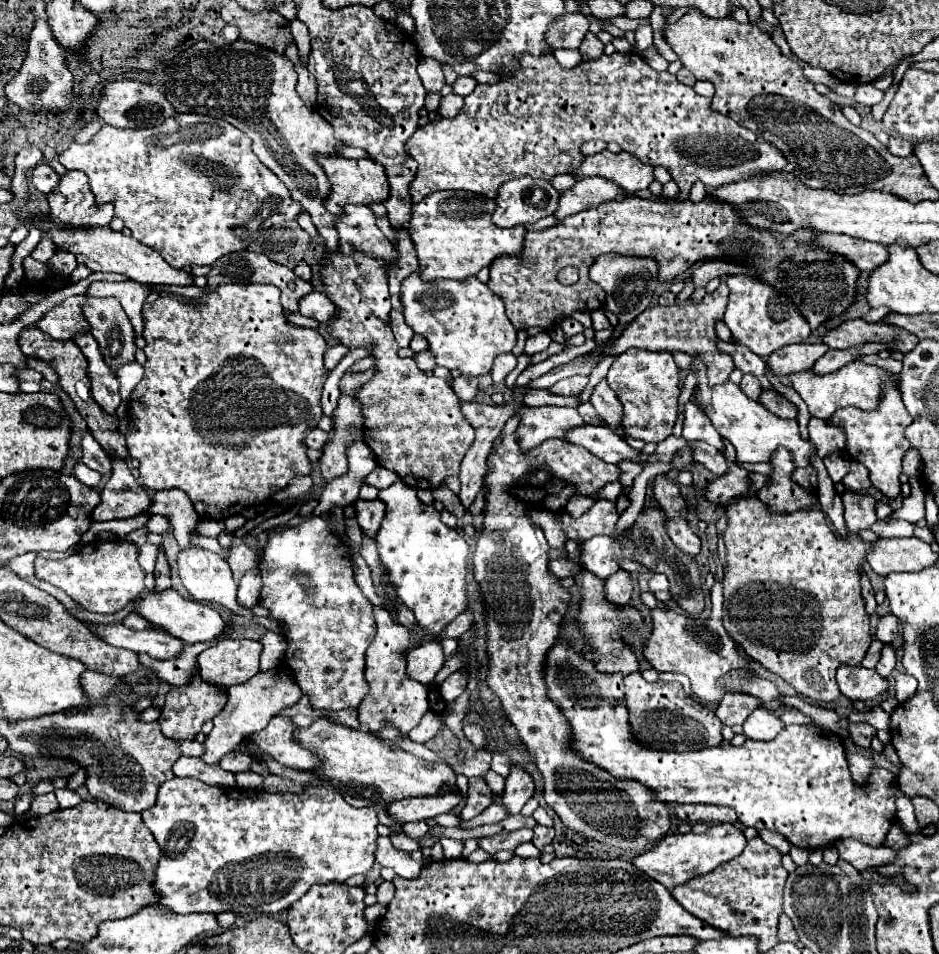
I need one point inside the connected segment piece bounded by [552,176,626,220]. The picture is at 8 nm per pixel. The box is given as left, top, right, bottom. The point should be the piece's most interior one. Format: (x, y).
(585, 193)

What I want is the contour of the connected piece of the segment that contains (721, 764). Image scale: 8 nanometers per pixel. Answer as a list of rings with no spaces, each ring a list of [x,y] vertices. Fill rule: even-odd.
[[[558,638],[556,644],[546,652],[544,678],[548,686],[548,698],[562,710],[572,728],[572,736],[568,742],[570,748],[582,760],[606,770],[616,780],[636,780],[644,784],[652,790],[652,796],[658,802],[730,806],[736,810],[738,820],[744,826],[752,826],[756,830],[776,830],[786,836],[794,846],[808,850],[824,848],[828,844],[834,844],[834,840],[844,838],[854,838],[868,846],[882,846],[890,826],[894,824],[894,802],[898,796],[902,796],[898,784],[894,784],[894,774],[880,768],[870,774],[866,786],[856,786],[852,782],[840,738],[834,732],[824,730],[816,724],[784,726],[784,730],[774,740],[746,740],[738,748],[732,744],[720,744],[716,748],[704,748],[696,752],[664,752],[648,748],[632,736],[622,676],[608,676],[604,672],[598,672],[592,660],[584,658],[580,650],[572,648],[570,640]]]

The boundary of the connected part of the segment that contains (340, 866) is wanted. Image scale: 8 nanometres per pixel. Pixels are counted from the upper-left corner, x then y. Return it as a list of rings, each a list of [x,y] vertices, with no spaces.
[[[172,778],[158,788],[158,800],[152,808],[142,812],[142,822],[152,830],[162,854],[156,866],[156,880],[152,882],[154,892],[158,896],[158,906],[168,908],[174,914],[192,914],[192,912],[234,912],[234,914],[248,914],[248,916],[272,916],[276,912],[286,910],[292,902],[302,898],[310,886],[314,884],[330,884],[330,882],[344,882],[354,874],[366,874],[374,864],[374,850],[376,850],[376,824],[378,812],[386,808],[380,804],[368,808],[352,808],[344,802],[340,792],[334,788],[314,788],[308,786],[304,794],[290,794],[290,792],[264,792],[264,790],[240,790],[240,788],[222,788],[222,786],[208,786],[196,778]]]

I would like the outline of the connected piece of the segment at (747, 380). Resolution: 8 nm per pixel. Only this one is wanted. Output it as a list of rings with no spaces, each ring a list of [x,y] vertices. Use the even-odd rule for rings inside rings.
[[[744,374],[742,382],[740,382],[740,388],[744,390],[744,394],[752,400],[758,400],[760,392],[762,392],[762,386],[760,386],[760,380],[754,376],[754,374]]]

